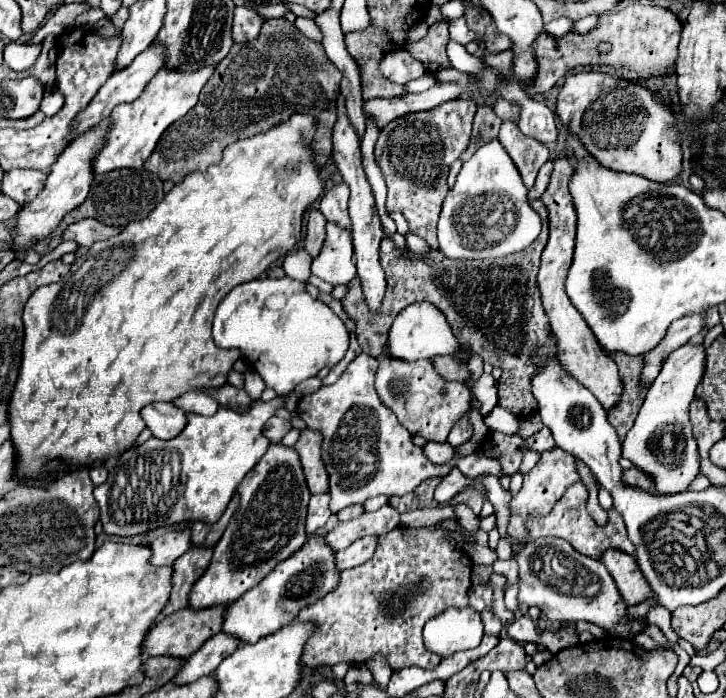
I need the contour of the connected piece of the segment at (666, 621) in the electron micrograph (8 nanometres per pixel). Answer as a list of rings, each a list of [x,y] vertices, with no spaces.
[[[660,603],[652,605],[650,611],[648,611],[648,615],[646,615],[646,621],[652,623],[652,625],[658,625],[662,629],[662,633],[670,639],[670,643],[678,645],[680,637],[670,629],[670,611],[664,605],[660,605]]]

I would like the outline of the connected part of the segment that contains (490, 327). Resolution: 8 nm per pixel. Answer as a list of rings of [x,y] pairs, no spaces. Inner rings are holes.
[[[536,199],[532,207],[542,219],[542,231],[536,243],[500,259],[452,261],[440,255],[438,249],[432,249],[430,259],[424,259],[414,253],[400,253],[392,239],[384,237],[380,255],[388,287],[382,313],[372,315],[368,307],[364,307],[360,283],[356,283],[356,279],[348,283],[348,293],[342,299],[344,309],[356,321],[356,339],[362,351],[378,357],[380,347],[388,339],[388,329],[394,317],[410,303],[430,301],[446,315],[460,343],[468,343],[472,351],[478,353],[486,363],[502,367],[502,379],[498,379],[498,405],[516,417],[534,415],[538,411],[538,403],[532,395],[532,379],[538,373],[540,361],[558,357],[558,349],[548,345],[552,341],[552,333],[550,329],[544,329],[544,309],[540,303],[540,291],[536,287],[536,271],[548,239],[548,221],[540,199]]]

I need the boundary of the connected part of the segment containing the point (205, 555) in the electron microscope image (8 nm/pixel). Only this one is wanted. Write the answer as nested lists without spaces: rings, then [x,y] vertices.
[[[192,545],[180,559],[176,559],[176,563],[172,565],[174,591],[172,591],[172,599],[168,601],[168,607],[162,611],[164,615],[170,615],[172,611],[178,611],[188,605],[190,591],[196,579],[204,575],[206,567],[210,565],[210,559],[212,559],[212,547],[204,547],[204,545]]]

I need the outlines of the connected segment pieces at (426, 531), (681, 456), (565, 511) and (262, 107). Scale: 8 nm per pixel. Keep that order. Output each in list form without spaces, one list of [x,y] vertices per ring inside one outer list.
[[[442,525],[434,527],[396,527],[388,531],[388,535],[380,537],[380,549],[376,555],[352,569],[342,571],[340,583],[332,589],[324,599],[316,601],[314,605],[300,611],[298,621],[316,621],[320,627],[316,637],[308,641],[304,649],[304,663],[308,667],[328,665],[334,667],[338,663],[354,663],[360,665],[374,655],[386,657],[394,671],[406,667],[422,667],[422,669],[436,669],[440,665],[440,657],[428,653],[422,643],[422,627],[428,619],[440,615],[448,607],[468,607],[468,591],[470,591],[470,575],[472,575],[472,561],[462,551],[450,545],[448,529]]]
[[[682,345],[666,359],[640,407],[634,427],[622,441],[622,457],[628,457],[638,469],[646,471],[654,479],[658,493],[684,491],[698,475],[698,451],[696,441],[692,439],[688,407],[694,399],[694,389],[704,375],[704,357],[702,345]]]
[[[576,481],[562,495],[562,499],[554,505],[550,515],[546,515],[544,519],[532,519],[532,523],[528,523],[530,539],[548,537],[548,535],[550,537],[562,537],[576,551],[580,551],[582,555],[588,555],[592,559],[598,559],[600,553],[606,551],[608,547],[614,547],[614,549],[620,549],[620,551],[626,551],[626,553],[634,553],[634,547],[626,537],[626,527],[624,527],[624,521],[620,519],[620,515],[614,509],[608,509],[608,523],[604,527],[600,527],[600,525],[596,525],[596,521],[586,511],[586,501],[588,501],[588,487],[582,481]]]
[[[284,17],[268,19],[258,39],[254,39],[252,43],[242,43],[242,45],[236,43],[230,49],[230,53],[218,63],[216,75],[212,75],[212,79],[208,79],[204,89],[200,91],[202,97],[196,103],[196,107],[192,107],[192,111],[188,111],[184,119],[178,119],[176,123],[172,123],[172,127],[164,131],[156,149],[144,163],[144,169],[158,175],[162,181],[172,179],[174,183],[180,183],[188,173],[196,169],[204,171],[206,167],[220,163],[222,151],[226,145],[238,139],[246,139],[256,133],[268,131],[276,123],[288,119],[292,111],[308,113],[318,119],[318,131],[314,135],[314,151],[316,151],[318,163],[326,165],[332,151],[332,127],[336,123],[336,99],[340,91],[340,81],[342,81],[342,73],[336,71],[334,63],[326,57],[322,43],[316,43],[304,37],[296,29],[296,25]]]

